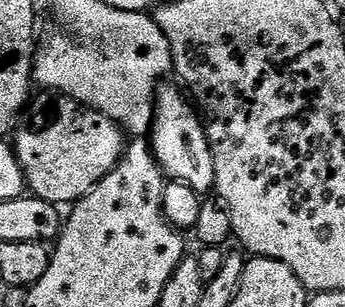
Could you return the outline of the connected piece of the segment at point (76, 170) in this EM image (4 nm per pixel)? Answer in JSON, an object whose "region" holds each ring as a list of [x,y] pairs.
{"region":[[[69,98],[59,101],[54,121],[39,132],[20,133],[16,151],[22,173],[26,175],[27,189],[49,204],[70,206],[87,196],[117,166],[128,140],[112,118]]]}

